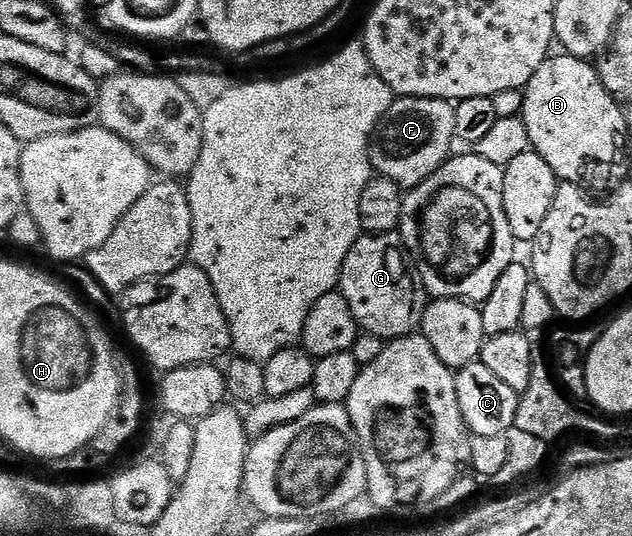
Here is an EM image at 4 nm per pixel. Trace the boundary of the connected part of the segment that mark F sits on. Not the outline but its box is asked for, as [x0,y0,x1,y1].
[370,96,456,190]

